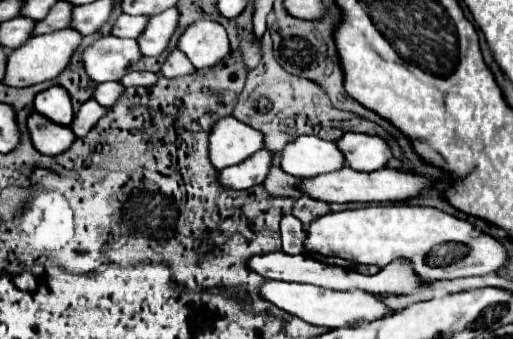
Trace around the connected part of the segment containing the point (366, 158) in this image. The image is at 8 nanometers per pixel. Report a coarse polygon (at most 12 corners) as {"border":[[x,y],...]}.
{"border":[[346,134],[336,142],[346,166],[372,172],[386,166],[378,136]]}

